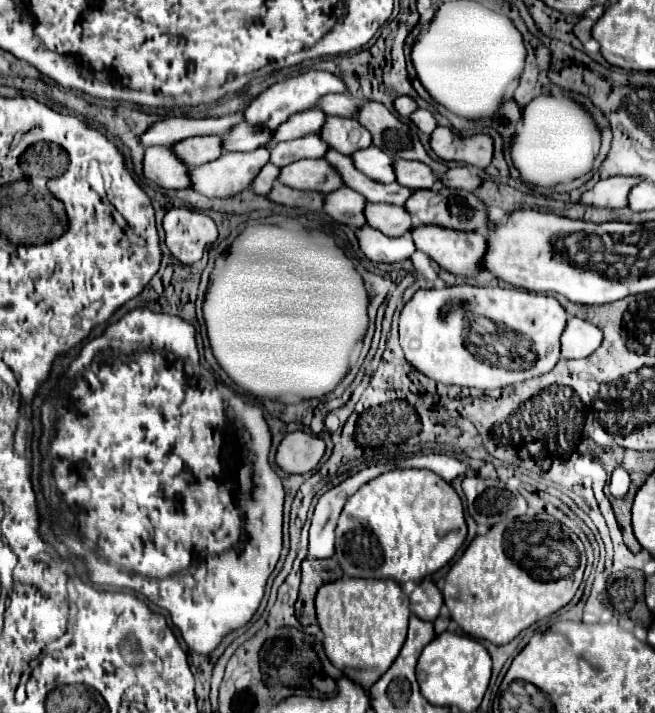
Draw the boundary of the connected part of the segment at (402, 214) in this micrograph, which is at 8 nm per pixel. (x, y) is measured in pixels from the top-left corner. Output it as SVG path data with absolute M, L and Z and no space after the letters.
M366 202L364 216L366 216L368 226L388 236L400 236L412 230L412 218L408 218L408 212L404 210L404 206Z

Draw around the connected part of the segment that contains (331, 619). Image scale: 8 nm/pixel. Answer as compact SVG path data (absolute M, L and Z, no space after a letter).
M340 578L320 586L316 594L318 624L324 634L322 646L328 660L352 682L368 690L396 660L406 640L408 596L390 580Z

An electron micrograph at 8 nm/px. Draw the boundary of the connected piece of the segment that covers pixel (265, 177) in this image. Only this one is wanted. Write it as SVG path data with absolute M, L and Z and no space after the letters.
M268 162L266 166L262 166L262 168L260 168L260 172L258 172L258 174L256 174L256 178L252 180L250 188L252 188L256 194L266 196L266 194L268 194L268 190L272 188L272 184L276 182L276 172L280 172L280 168Z

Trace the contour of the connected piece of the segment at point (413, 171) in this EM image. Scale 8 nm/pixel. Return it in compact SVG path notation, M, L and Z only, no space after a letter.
M394 158L392 168L396 170L396 182L406 188L434 188L438 184L438 176L424 164Z

